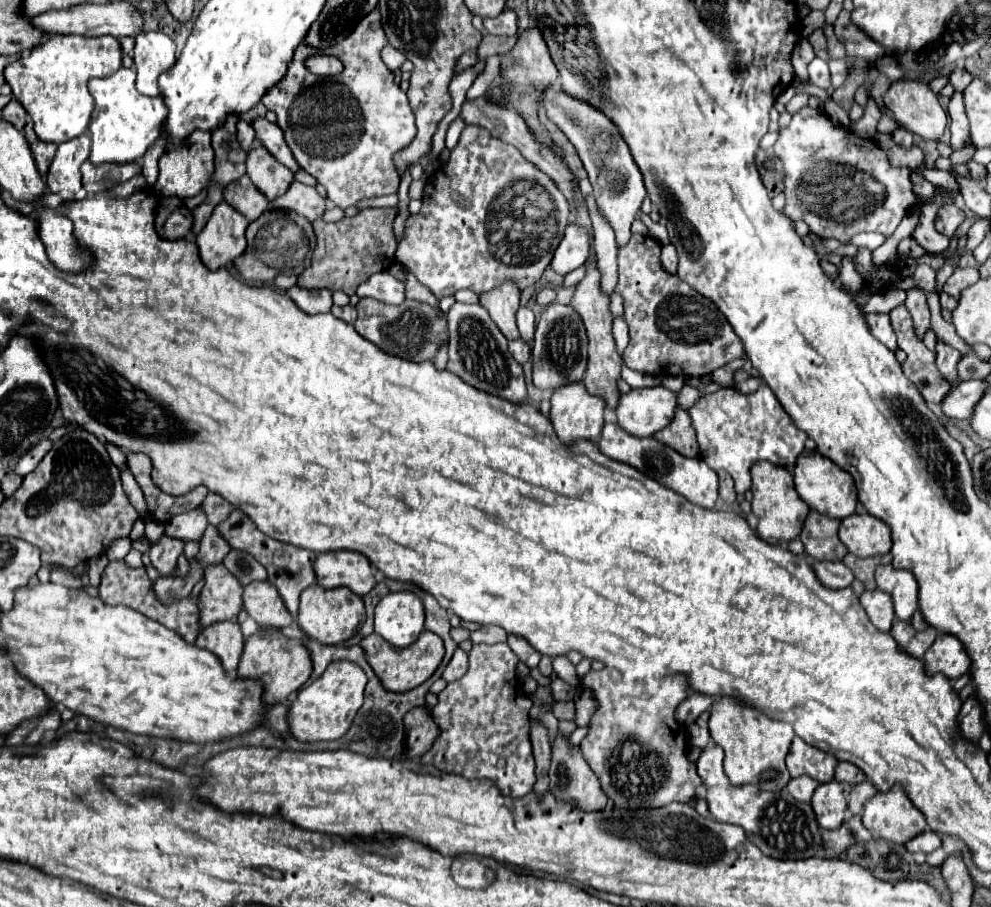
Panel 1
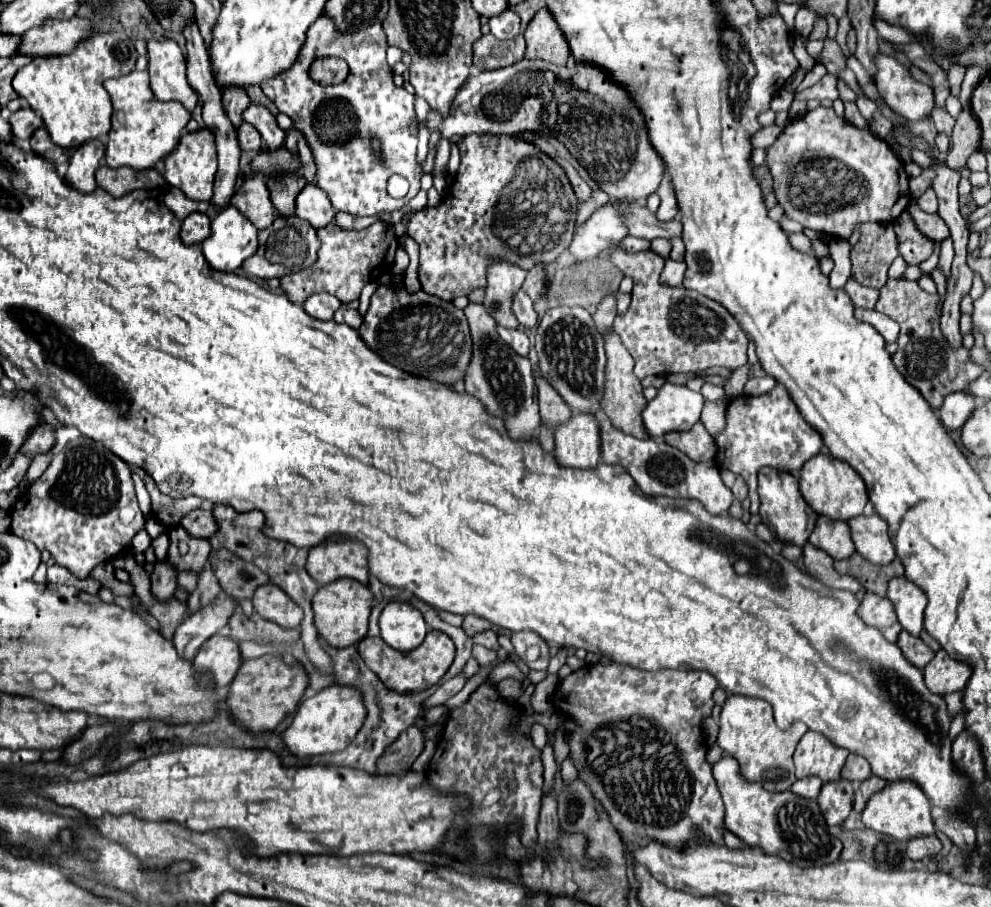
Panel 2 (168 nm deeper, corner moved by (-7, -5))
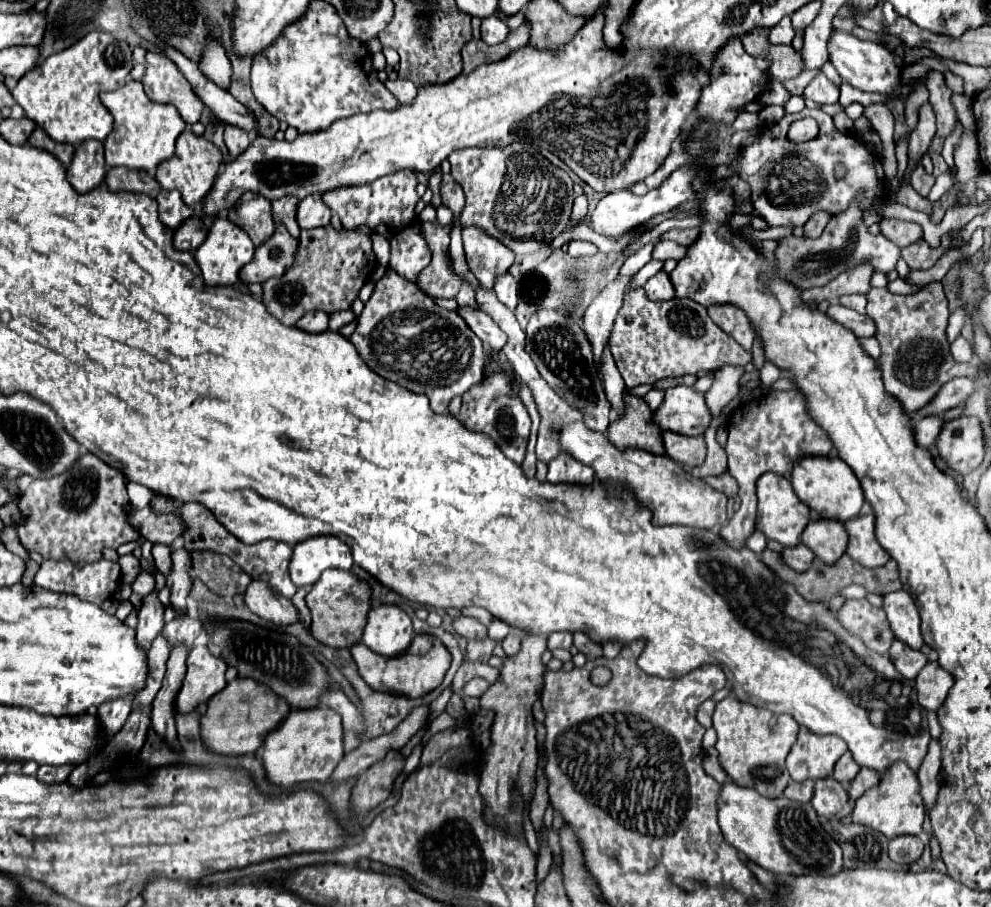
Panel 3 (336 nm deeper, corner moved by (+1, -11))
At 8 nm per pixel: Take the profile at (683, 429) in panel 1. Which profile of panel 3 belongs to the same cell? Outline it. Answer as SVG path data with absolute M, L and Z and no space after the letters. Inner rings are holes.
M662 432L662 440L664 440L664 450L666 456L674 458L680 464L686 466L700 466L706 458L706 444L704 438L686 438L684 434L670 434L670 432Z

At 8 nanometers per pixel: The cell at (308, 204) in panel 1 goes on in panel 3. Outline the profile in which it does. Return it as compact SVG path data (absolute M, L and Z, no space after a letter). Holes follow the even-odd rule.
M306 196L298 204L298 226L306 228L320 228L330 224L330 208L318 196Z

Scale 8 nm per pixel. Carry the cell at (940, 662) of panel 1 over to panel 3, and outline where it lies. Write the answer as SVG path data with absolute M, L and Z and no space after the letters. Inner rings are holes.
M928 662L916 676L918 702L926 710L938 710L946 700L952 684L954 684L954 678L950 672L946 672L938 662Z

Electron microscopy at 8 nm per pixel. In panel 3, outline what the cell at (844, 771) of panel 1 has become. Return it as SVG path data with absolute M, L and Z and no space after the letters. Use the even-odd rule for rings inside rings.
M846 752L846 754L836 762L832 778L834 778L834 780L838 780L840 784L848 784L848 782L852 782L852 780L856 778L856 774L858 774L858 772L860 772L860 766L854 762L852 754L850 754L850 752Z

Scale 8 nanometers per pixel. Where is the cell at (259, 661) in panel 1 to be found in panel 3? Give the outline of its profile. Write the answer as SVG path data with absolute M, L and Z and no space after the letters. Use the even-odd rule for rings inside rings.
M234 678L210 702L206 714L200 718L202 738L218 754L254 754L268 732L272 732L290 712L288 700L274 694L268 686L254 678Z

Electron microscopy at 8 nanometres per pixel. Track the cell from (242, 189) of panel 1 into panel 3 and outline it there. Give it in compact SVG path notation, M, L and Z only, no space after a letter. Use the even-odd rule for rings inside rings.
M258 192L242 194L238 202L228 210L228 220L232 220L242 230L246 230L254 246L260 246L262 242L266 242L274 232L270 200L266 200Z

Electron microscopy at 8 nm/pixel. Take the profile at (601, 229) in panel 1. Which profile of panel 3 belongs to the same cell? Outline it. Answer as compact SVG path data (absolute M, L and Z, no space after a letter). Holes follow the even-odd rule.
M606 346L604 354L602 354L602 360L600 360L600 370L602 370L602 380L604 380L604 390L606 390L606 396L608 400L612 402L612 410L616 416L622 416L622 410L624 410L624 400L622 400L622 392L624 392L624 380L614 364L614 358L612 358L612 352L610 348Z

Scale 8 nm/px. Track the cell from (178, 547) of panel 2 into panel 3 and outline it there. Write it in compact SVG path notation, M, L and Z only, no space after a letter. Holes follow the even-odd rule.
M186 548L172 550L172 568L166 574L166 586L170 588L170 602L176 610L176 614L186 612L186 596L192 588L190 562L192 562L192 558Z

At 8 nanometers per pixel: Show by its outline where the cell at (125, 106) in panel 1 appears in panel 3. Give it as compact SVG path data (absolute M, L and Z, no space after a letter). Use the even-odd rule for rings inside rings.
M130 80L120 90L102 92L100 100L114 116L114 130L104 140L106 166L124 166L130 170L150 172L174 154L174 142L186 124L172 104L156 104L148 100L142 90L142 82Z

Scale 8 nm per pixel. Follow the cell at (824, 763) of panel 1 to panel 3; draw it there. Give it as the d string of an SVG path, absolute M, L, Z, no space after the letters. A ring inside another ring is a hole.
M800 728L798 740L792 746L786 762L794 782L828 778L836 760L848 750L846 742L838 736L816 736L806 728Z

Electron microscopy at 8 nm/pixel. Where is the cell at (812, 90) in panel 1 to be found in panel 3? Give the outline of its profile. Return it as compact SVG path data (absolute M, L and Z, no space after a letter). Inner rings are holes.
M786 16L786 18L782 18L772 30L770 30L770 38L774 38L774 42L772 44L786 44L786 46L790 46L792 44L792 38L794 38L794 28L792 28L792 24L790 24L790 18Z

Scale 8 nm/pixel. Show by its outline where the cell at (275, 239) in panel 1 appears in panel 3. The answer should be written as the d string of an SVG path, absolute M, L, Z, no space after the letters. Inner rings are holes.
M276 226L274 234L256 248L254 262L242 266L240 280L246 284L266 282L268 278L280 278L294 264L298 250L298 240L286 230L286 226Z

